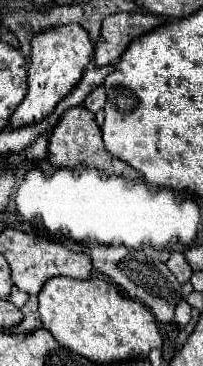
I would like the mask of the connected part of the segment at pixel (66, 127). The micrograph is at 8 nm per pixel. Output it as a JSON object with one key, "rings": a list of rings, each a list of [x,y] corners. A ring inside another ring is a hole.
{"rings":[[[81,105],[79,107],[71,107],[67,109],[57,125],[53,127],[51,135],[49,135],[49,147],[47,147],[47,153],[49,153],[49,161],[55,165],[55,167],[75,167],[75,165],[85,165],[85,167],[95,167],[107,175],[121,175],[125,179],[137,179],[137,171],[131,167],[131,165],[125,165],[121,159],[113,157],[105,145],[103,145],[103,139],[101,139],[101,129],[99,125],[95,123],[95,113],[83,109]]]}

